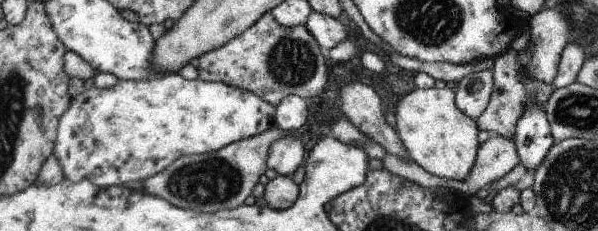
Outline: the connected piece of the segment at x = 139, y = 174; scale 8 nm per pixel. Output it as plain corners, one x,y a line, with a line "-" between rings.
179,74
147,81
117,80
114,89
100,90
94,85
73,98
70,110
62,115
59,122
53,153
62,165
65,180
73,183
91,180
99,187
107,187
143,182
184,155
209,154
270,130
276,125
276,115
277,107
263,96
223,82
187,80

